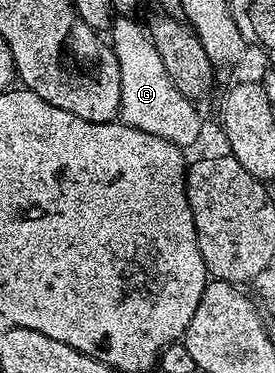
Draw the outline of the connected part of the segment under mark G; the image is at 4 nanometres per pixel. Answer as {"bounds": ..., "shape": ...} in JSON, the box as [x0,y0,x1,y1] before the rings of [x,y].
{"bounds":[108,16,202,147],"shape":[[[115,16],[113,25],[108,30],[108,41],[120,63],[120,111],[118,117],[123,125],[148,131],[148,135],[160,135],[173,145],[187,147],[198,141],[202,133],[202,117],[198,114],[199,106],[189,101],[172,83],[164,63],[160,59],[147,30],[136,23],[133,16]]]}

